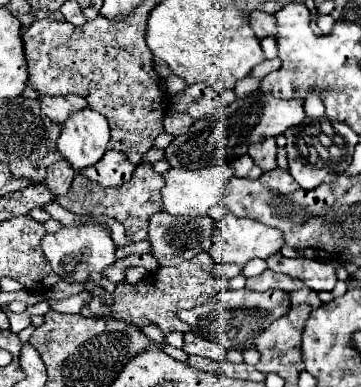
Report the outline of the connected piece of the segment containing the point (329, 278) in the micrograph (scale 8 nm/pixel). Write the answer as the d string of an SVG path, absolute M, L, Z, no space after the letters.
M274 254L266 262L270 270L300 278L308 288L314 290L332 290L336 284L336 270L330 262L292 260L292 258L284 258L282 254Z

